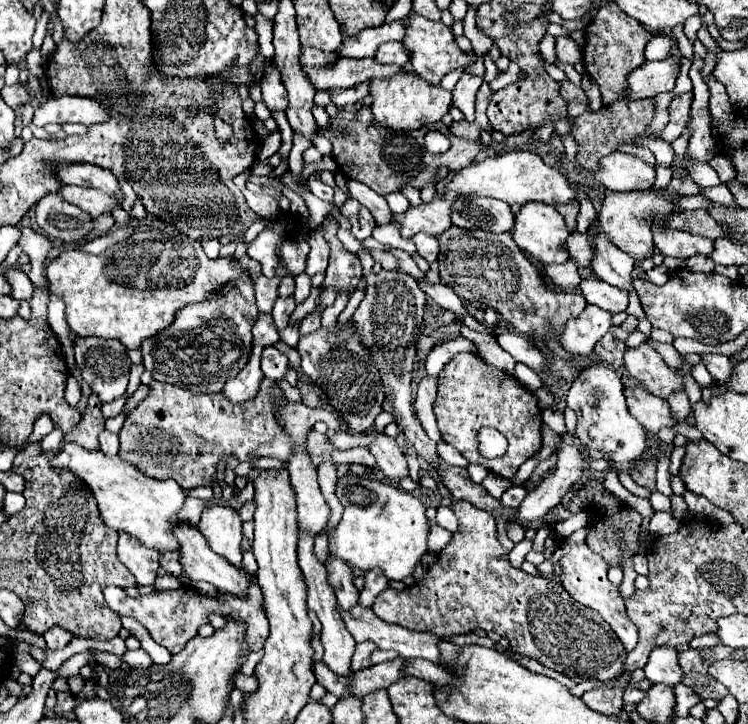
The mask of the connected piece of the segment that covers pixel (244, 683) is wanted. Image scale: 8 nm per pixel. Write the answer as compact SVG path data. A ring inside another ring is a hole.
M238 674L238 676L236 676L234 686L236 686L236 688L240 688L242 692L254 692L254 690L256 690L256 686L258 686L258 682L256 682L256 678L254 678L254 676Z

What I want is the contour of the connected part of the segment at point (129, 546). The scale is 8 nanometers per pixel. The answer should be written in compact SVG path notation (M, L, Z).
M120 534L118 558L134 574L138 584L144 586L154 584L156 572L160 568L160 554L156 550L142 546L136 538L130 538L128 534Z

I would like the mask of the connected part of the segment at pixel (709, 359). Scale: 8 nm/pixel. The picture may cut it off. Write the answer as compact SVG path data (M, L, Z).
M702 354L702 362L706 364L708 372L716 380L716 384L726 384L732 374L732 360L722 354Z

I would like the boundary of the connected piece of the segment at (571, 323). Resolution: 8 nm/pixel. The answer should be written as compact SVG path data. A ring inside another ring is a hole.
M588 304L578 318L570 318L564 324L564 330L560 336L562 348L570 354L584 354L584 356L590 354L594 344L612 326L610 318L612 318L610 312L606 312L594 304Z

